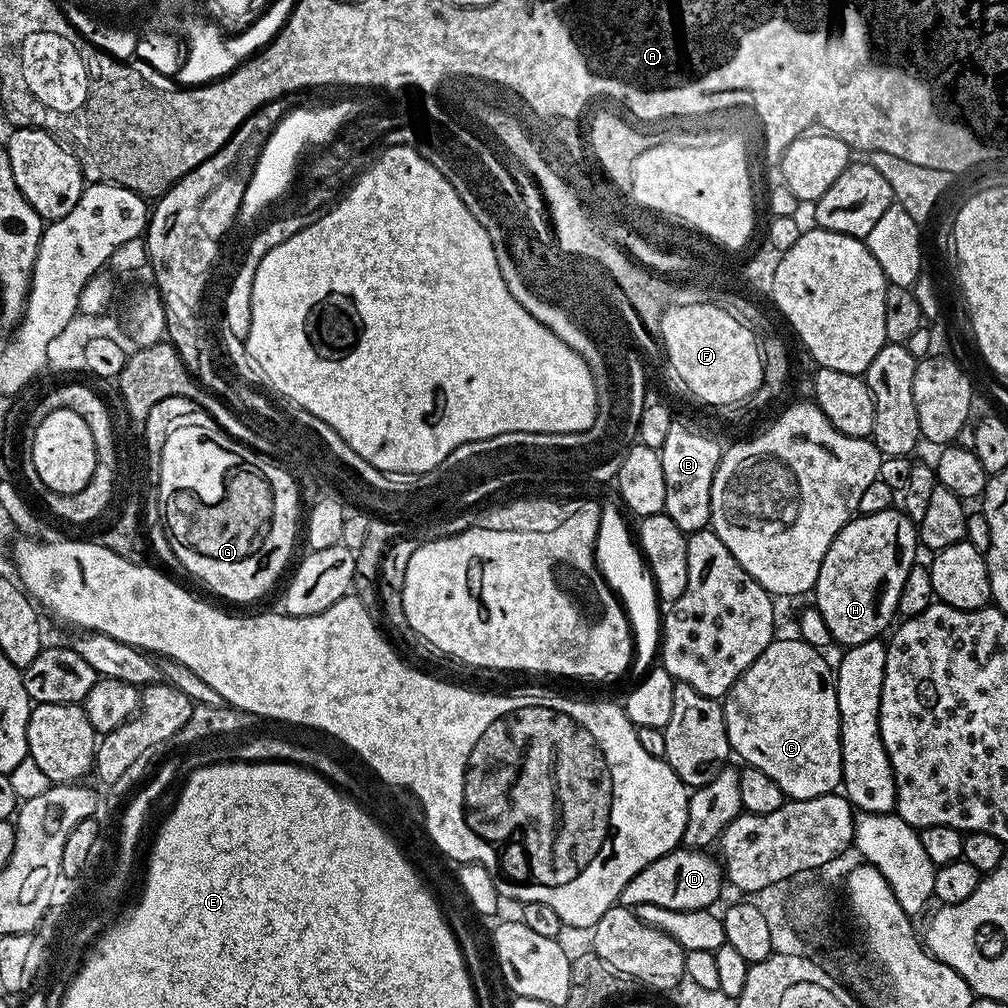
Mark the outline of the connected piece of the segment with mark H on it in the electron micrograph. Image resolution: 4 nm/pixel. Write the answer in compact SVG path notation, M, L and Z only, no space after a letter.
M890 507L878 514L857 515L849 519L848 525L834 538L830 550L826 550L814 589L814 607L821 612L837 645L860 644L875 640L881 635L879 632L891 622L892 616L897 615L896 607L902 586L906 586L906 578L917 563L916 548L918 549L917 525L903 510Z

